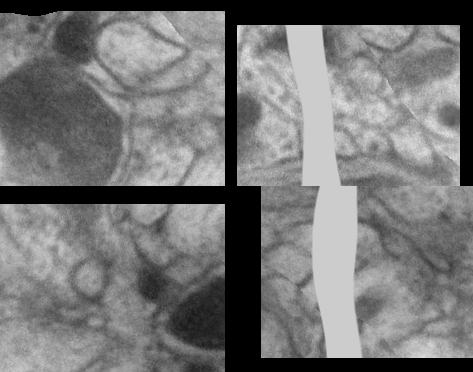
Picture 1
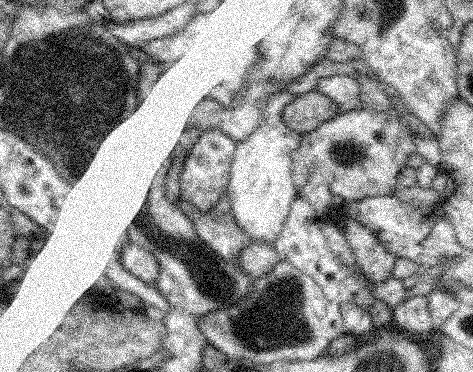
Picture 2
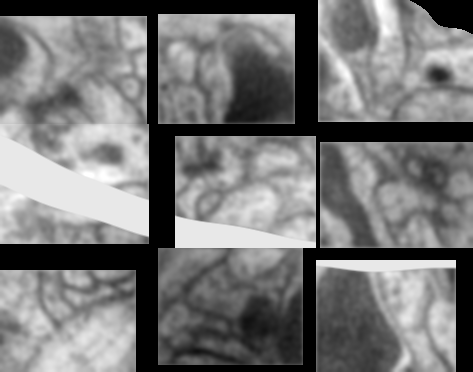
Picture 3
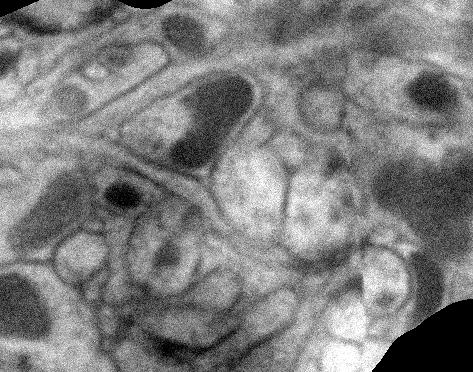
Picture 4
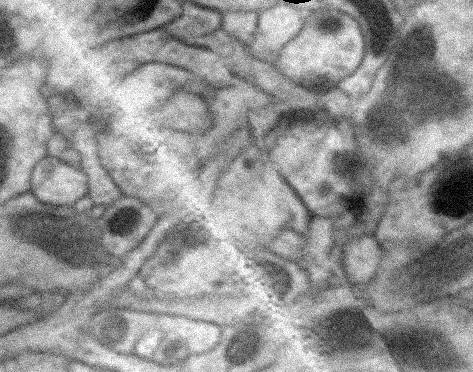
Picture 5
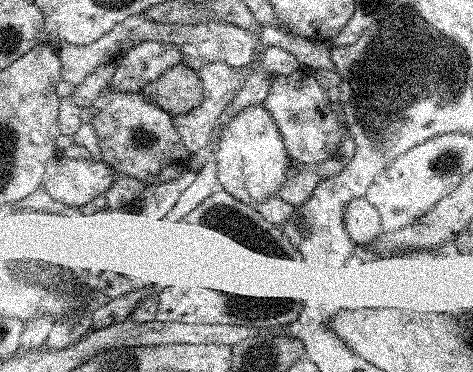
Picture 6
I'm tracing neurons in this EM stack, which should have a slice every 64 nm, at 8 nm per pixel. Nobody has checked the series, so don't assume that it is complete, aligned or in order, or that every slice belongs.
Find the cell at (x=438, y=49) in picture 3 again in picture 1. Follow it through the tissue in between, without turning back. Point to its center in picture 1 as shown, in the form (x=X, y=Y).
(x=57, y=126)

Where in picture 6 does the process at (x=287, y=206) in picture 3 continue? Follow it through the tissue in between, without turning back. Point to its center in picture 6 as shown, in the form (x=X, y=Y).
(x=302, y=178)

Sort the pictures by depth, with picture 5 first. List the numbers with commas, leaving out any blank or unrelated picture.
5, 4, 6, 1, 2, 3

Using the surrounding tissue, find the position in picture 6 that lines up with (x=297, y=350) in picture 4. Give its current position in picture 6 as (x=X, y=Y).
(x=234, y=1)

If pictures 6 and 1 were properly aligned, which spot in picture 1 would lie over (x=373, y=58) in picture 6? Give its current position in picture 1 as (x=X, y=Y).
(x=90, y=105)

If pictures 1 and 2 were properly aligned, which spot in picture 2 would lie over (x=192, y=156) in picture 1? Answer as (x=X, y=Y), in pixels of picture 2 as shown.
(x=233, y=145)

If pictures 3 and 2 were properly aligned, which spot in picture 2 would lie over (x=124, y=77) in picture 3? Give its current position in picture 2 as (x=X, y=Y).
(x=411, y=274)

